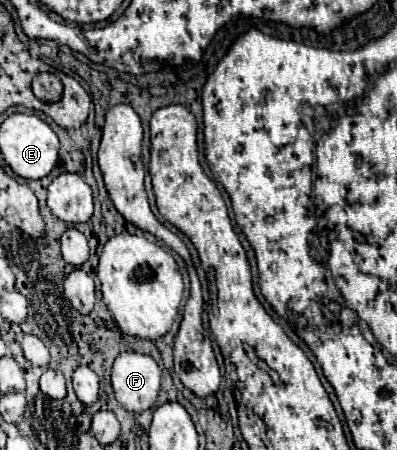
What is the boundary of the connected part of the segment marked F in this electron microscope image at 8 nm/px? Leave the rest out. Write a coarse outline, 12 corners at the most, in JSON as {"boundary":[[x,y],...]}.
{"boundary":[[122,352],[112,390],[132,414],[158,398],[160,368],[152,356]]}

